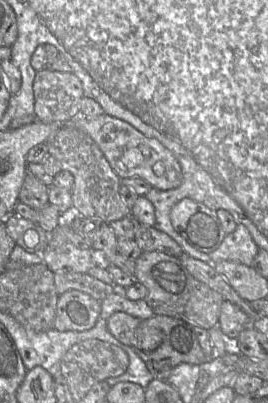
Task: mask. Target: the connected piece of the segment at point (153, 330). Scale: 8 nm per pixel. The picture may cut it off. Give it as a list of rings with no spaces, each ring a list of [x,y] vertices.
[[[155,314],[140,321],[131,347],[144,361],[154,379],[165,381],[172,370],[180,364],[199,365],[215,358],[215,354],[207,355],[203,352],[194,332],[194,326],[178,318]]]

